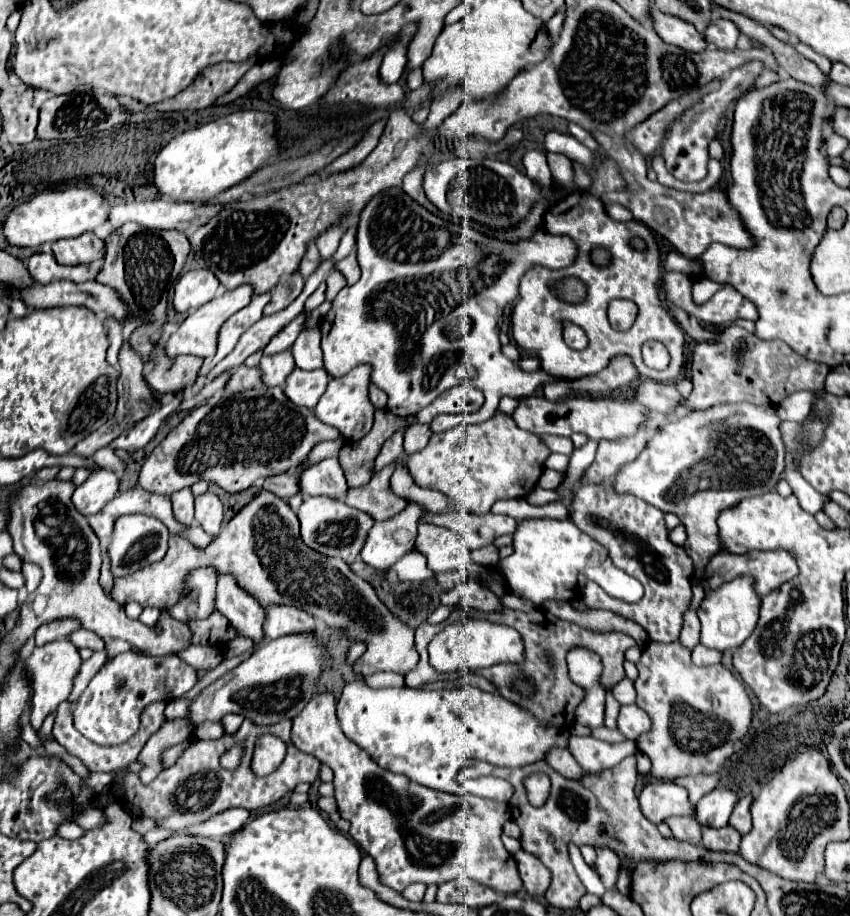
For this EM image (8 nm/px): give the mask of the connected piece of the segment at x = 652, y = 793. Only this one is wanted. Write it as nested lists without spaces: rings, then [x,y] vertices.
[[[652,781],[640,793],[642,815],[660,825],[662,821],[678,815],[694,815],[694,807],[688,801],[688,791],[672,781]]]

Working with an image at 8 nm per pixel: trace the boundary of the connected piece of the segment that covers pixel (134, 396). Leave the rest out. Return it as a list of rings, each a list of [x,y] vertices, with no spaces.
[[[124,339],[124,345],[120,349],[118,359],[120,359],[120,379],[118,379],[118,407],[116,407],[116,413],[114,413],[114,417],[108,423],[104,423],[100,429],[96,429],[92,435],[88,435],[86,439],[82,439],[74,447],[74,453],[82,455],[86,459],[92,459],[98,449],[106,447],[112,439],[116,439],[120,433],[124,433],[126,429],[130,429],[136,421],[140,421],[142,417],[146,417],[148,411],[150,411],[150,407],[154,405],[152,393],[150,393],[150,389],[148,389],[148,385],[144,381],[144,373],[142,373],[144,363],[142,363],[140,355],[136,355],[136,351],[132,351],[132,347],[128,347],[128,339]]]

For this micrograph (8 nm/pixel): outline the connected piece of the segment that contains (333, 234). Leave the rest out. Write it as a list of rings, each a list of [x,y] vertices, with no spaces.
[[[336,225],[336,227],[330,227],[326,233],[322,233],[320,239],[316,239],[316,247],[320,249],[322,261],[332,259],[332,255],[338,249],[338,241],[340,241],[340,237],[342,237],[344,231],[346,231],[346,225],[340,225],[340,227]]]

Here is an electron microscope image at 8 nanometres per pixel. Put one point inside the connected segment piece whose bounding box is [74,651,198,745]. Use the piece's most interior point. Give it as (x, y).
(108, 712)

